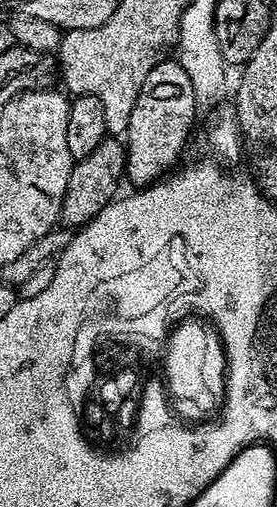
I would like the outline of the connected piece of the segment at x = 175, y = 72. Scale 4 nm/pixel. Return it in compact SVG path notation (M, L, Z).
M166 59L151 67L151 75L143 79L139 99L135 99L131 110L129 129L123 134L126 155L124 176L133 184L130 186L148 187L162 180L171 165L178 164L176 161L189 141L189 132L197 116L195 87L191 87L191 79L187 79L187 71L183 71L181 62Z

